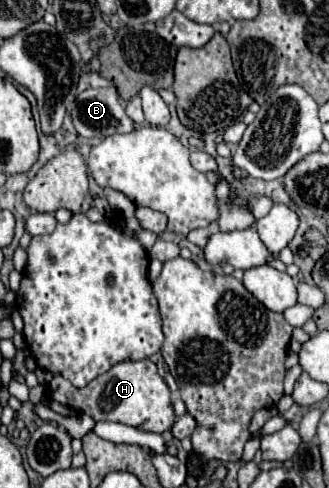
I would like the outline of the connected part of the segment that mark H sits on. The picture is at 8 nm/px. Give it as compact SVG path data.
M150 359L116 363L82 389L72 387L72 383L68 383L62 375L54 375L48 385L48 397L70 409L90 415L94 421L118 421L140 431L152 431L160 435L170 431L172 423L176 421L170 389Z

